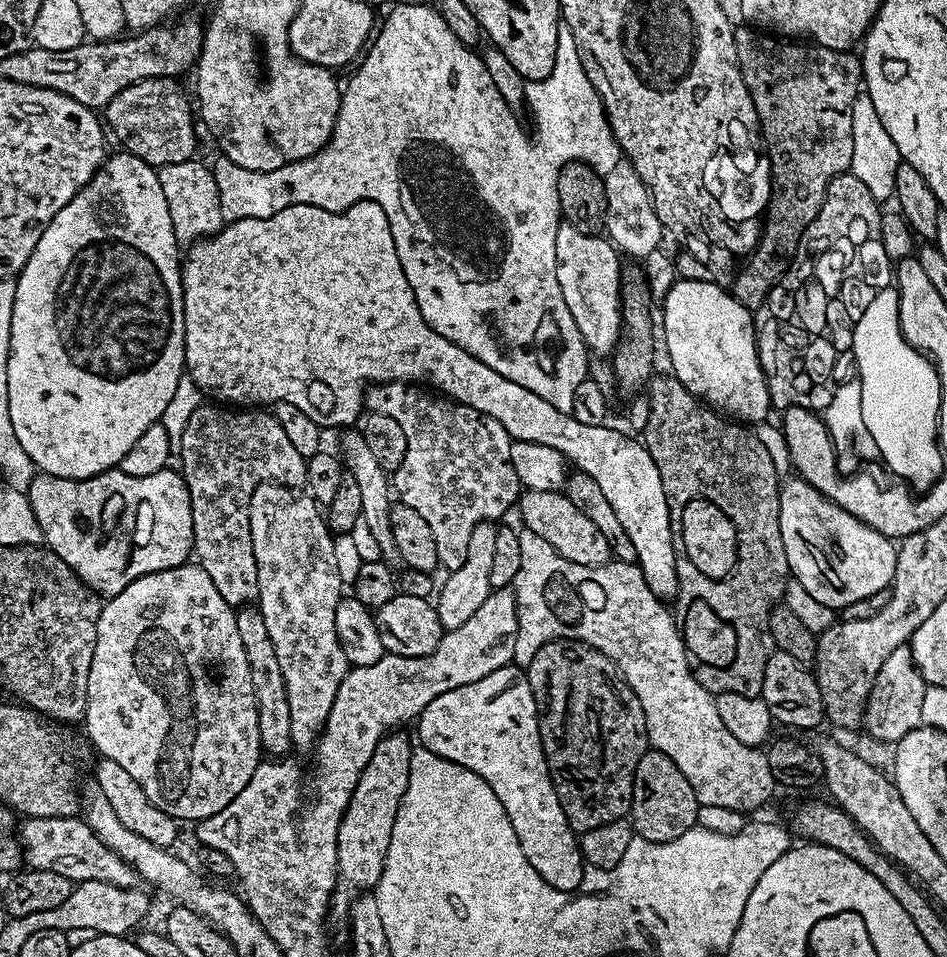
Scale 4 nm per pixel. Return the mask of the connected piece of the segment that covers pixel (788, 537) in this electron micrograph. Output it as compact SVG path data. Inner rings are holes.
M799 478L791 479L785 479L780 486L780 529L782 546L786 546L789 573L802 586L806 586L806 594L810 594L814 602L837 610L854 602L862 602L862 598L880 596L883 588L885 591L894 578L897 545L866 522L854 518L854 514L830 502L814 490L814 486Z

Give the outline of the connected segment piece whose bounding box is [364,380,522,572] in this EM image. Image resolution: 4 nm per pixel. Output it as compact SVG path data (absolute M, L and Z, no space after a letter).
M397 380L389 384L374 384L365 391L364 402L367 411L386 414L394 418L402 430L406 430L406 458L402 458L402 466L398 466L398 470L390 476L395 495L396 492L400 495L397 496L399 503L410 506L410 510L418 510L418 514L426 518L438 545L439 567L448 572L458 570L462 562L466 562L466 546L470 546L474 526L499 521L499 516L508 508L508 496L516 502L522 495L520 479L518 474L514 474L514 466L510 462L512 437L502 430L499 422L494 422L494 418L424 386L403 384Z

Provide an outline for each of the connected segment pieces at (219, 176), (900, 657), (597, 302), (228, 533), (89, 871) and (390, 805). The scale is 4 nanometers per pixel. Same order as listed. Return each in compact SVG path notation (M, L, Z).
M315 152L310 158L278 166L277 170L252 171L240 167L225 155L212 162L213 176L218 184L220 208L225 223L246 218L272 217L286 206L318 206L324 208L324 155Z
M902 646L882 662L882 670L878 670L872 692L868 695L868 707L864 710L863 727L876 740L888 746L895 745L910 730L921 727L922 698L926 685L912 663L911 647Z
M561 223L558 238L554 242L556 251L556 277L562 286L562 298L566 298L566 310L582 334L584 347L589 353L607 357L615 352L620 341L620 273L622 256L611 240L603 235L582 234L573 224Z
M204 402L186 422L178 461L190 490L195 559L210 574L210 582L228 604L244 606L255 601L258 566L250 542L250 498L256 487L265 482L303 489L307 459L294 450L286 430L282 430L271 411L237 410Z
M79 815L25 819L19 825L18 839L28 868L54 870L54 874L62 874L62 878L73 882L93 880L110 882L110 886L137 887L136 870L118 858L114 850L107 848L102 838L98 838L98 834L94 834L94 830L90 830L88 823Z
M393 730L381 738L378 746L374 746L374 754L370 754L370 762L366 762L366 770L362 770L362 778L358 778L358 786L354 786L354 794L350 794L350 806L346 806L346 814L342 814L342 822L338 826L336 891L332 893L330 905L330 916L333 921L347 921L348 913L351 912L357 897L375 889L382 878L382 870L386 866L386 850L390 850L390 834L394 834L394 818L398 818L398 806L410 782L410 758L414 744L402 733L403 731Z

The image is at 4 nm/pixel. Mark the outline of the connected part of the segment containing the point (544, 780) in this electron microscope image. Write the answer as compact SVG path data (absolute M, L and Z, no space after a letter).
M520 666L499 668L486 678L478 678L478 682L446 690L420 711L419 724L419 743L423 747L474 770L498 794L498 802L506 806L510 826L518 834L526 862L550 886L575 893L584 877L584 855L548 773L540 741L540 718L527 671Z

